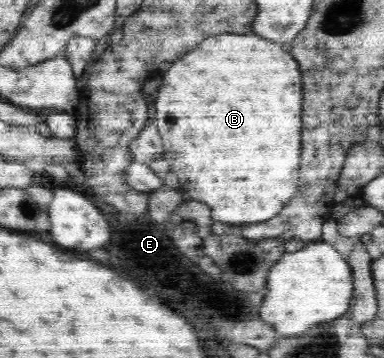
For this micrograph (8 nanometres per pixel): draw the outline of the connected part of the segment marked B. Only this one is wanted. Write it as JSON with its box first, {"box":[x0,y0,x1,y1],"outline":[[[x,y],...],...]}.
{"box":[155,32,301,224],"outline":[[[223,32],[205,38],[194,50],[172,62],[158,89],[155,101],[155,122],[163,139],[164,153],[170,159],[170,171],[175,173],[179,191],[191,200],[199,200],[211,208],[213,220],[219,223],[247,224],[265,222],[281,212],[281,208],[295,196],[299,186],[299,156],[301,156],[301,73],[287,46],[261,38],[252,32],[231,34]]]}

